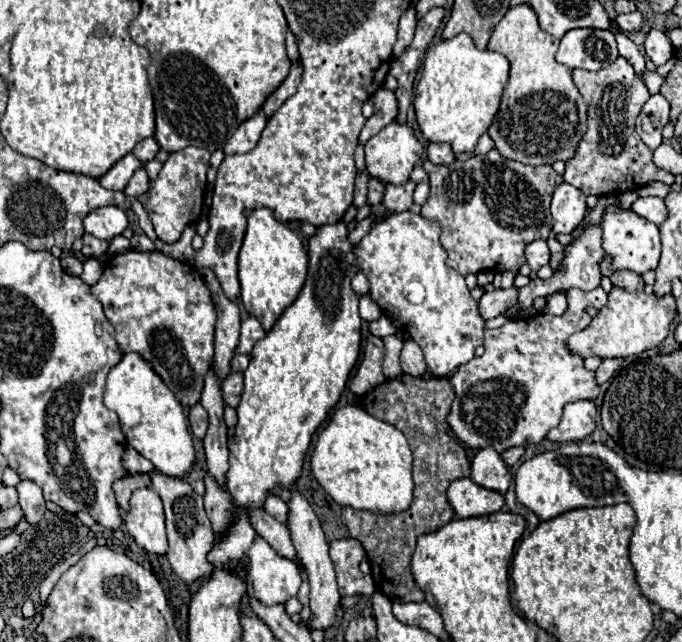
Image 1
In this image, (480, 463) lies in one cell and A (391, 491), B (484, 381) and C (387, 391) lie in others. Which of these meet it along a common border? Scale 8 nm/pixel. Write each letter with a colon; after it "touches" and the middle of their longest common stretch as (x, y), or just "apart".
A: apart
B: touches (490, 446)
C: touches (470, 466)

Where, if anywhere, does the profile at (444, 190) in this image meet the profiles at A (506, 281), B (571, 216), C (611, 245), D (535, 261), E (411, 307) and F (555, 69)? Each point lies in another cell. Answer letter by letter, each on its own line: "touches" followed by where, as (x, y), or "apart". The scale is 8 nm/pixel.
A: touches (506, 270)
B: touches (549, 208)
C: apart
D: touches (529, 243)
E: touches (441, 242)
F: touches (520, 161)

